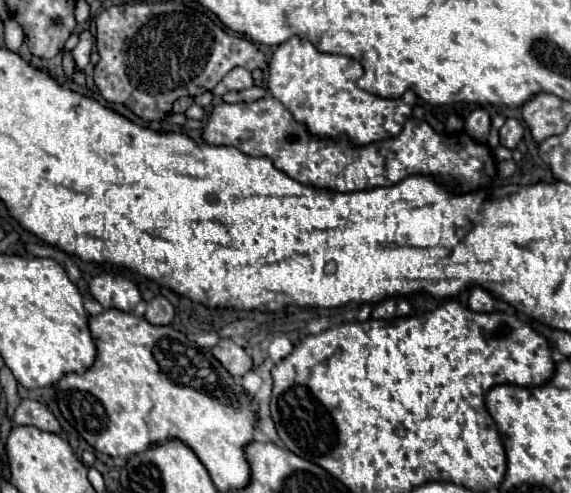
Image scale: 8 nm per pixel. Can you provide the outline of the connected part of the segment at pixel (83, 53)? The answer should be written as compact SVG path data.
M88 29L82 31L82 33L80 33L80 43L72 49L72 59L74 59L74 67L76 67L76 71L84 71L84 67L88 65L92 45L94 45L94 41L92 41L90 31L88 31Z

